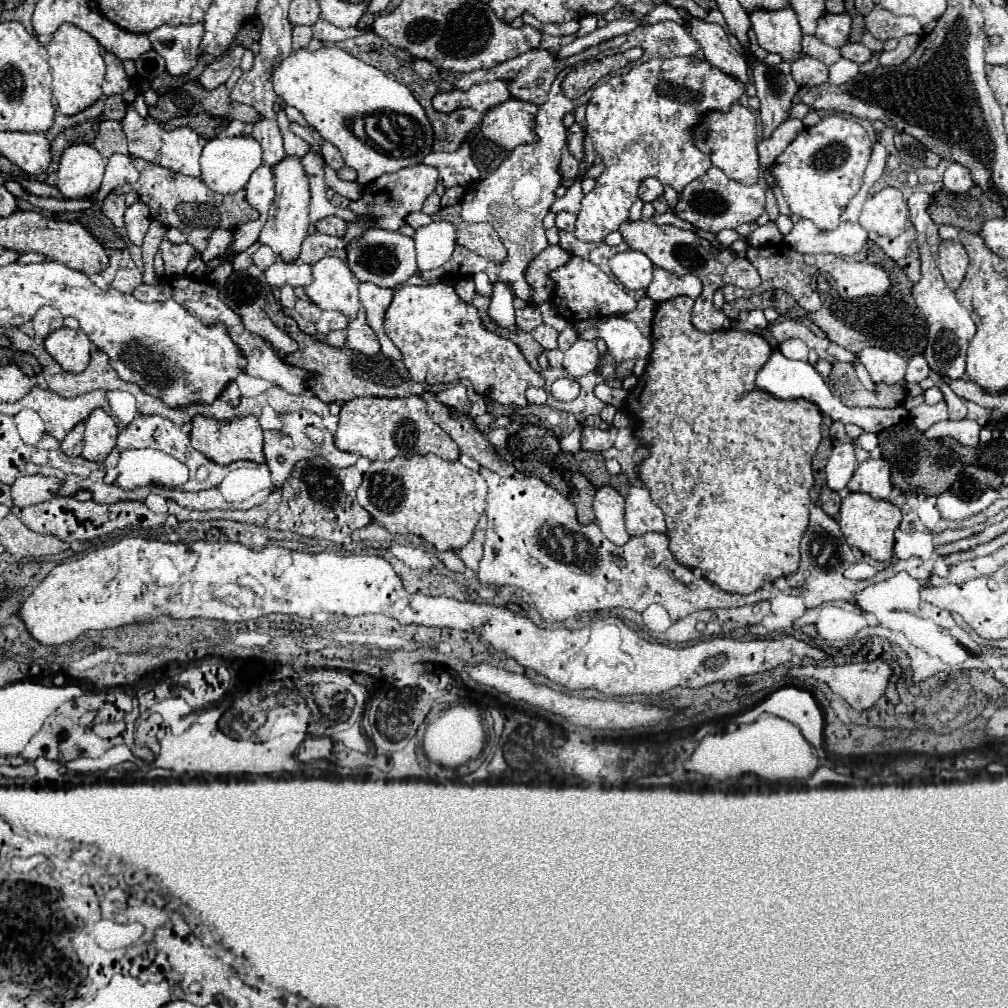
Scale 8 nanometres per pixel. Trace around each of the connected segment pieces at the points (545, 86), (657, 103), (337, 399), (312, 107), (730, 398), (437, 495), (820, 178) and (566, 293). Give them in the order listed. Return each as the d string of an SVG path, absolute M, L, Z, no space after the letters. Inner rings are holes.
M620 35L620 37L614 37L614 39L610 39L610 41L606 41L606 43L598 45L598 47L586 49L586 51L582 51L582 53L578 53L578 55L574 55L574 57L562 59L562 61L556 59L556 55L552 55L552 53L548 53L548 51L544 51L544 49L532 49L532 51L528 51L528 53L524 53L524 55L518 55L518 57L514 57L514 59L508 59L508 61L492 67L492 69L480 69L480 71L470 71L470 73L448 73L448 71L436 69L436 67L434 67L432 63L428 63L428 61L414 59L414 61L412 61L412 71L414 71L418 77L422 77L422 79L434 79L434 81L438 81L438 79L442 77L442 79L450 81L452 87L462 89L462 91L468 91L468 89L470 89L472 85L476 85L476 83L494 81L494 79L504 79L504 81L508 81L508 85L510 85L512 97L516 97L516 99L520 99L520 101L534 103L534 105L542 105L542 103L546 103L546 99L548 99L548 91L550 91L552 81L556 79L556 75L558 75L562 69L566 69L566 67L570 67L570 65L576 65L576 63L580 63L580 61L584 61L584 59L588 59L588 57L592 57L592 55L596 55L596 53L608 49L608 47L620 47L624 41L626 41L626 35Z
M696 57L650 59L634 65L624 75L614 75L596 85L586 107L586 123L594 149L602 157L606 169L596 179L594 189L582 197L582 209L578 211L574 235L586 243L602 243L610 231L616 231L628 219L628 211L638 199L638 187L646 177L656 177L662 185L670 185L680 193L688 183L704 175L712 167L712 161L692 143L692 127L700 123L708 111L728 111L730 105L740 99L744 89L746 87L740 81Z
M272 293L266 295L266 313L274 321L276 327L284 329L298 343L298 351L288 355L286 361L290 365L302 367L310 373L316 373L316 377L312 381L308 381L310 383L308 387L324 403L346 403L346 401L352 401L356 397L410 397L410 395L422 395L422 393L432 389L428 383L414 383L410 379L404 363L388 359L384 353L376 353L372 357L366 357L358 351L348 349L348 347L334 349L326 343L312 339L310 335L306 335L298 329L294 319L290 319L282 313L280 303L272 297Z
M322 47L316 53L310 53L306 49L290 53L274 69L272 81L276 95L286 101L286 105L296 107L304 115L308 125L314 125L322 139L334 143L340 149L344 163L358 173L356 183L360 185L366 185L368 181L384 173L394 173L402 167L420 163L432 151L432 123L428 121L424 107L414 99L412 91L406 85L386 77L380 69L352 57L338 47Z
M676 297L670 301L664 301L658 305L656 315L654 315L654 323L652 323L652 353L648 357L648 365L646 371L642 373L642 377L638 379L636 387L630 391L624 409L636 419L636 437L642 439L648 447L650 447L650 455L646 459L642 459L640 465L636 465L636 473L638 479L648 487L652 501L664 511L666 517L666 535L670 539L670 551L674 555L674 559L692 569L700 569L702 575L718 585L720 589L728 591L728 593L740 593L740 595L748 595L758 591L764 583L774 583L780 577L788 577L792 573L798 571L798 563L800 563L800 539L808 527L808 507L810 507L810 495L808 491L814 485L814 477L812 477L812 457L816 453L816 447L820 443L820 425L822 425L822 413L820 409L806 401L806 399L776 399L764 391L754 391L756 385L756 373L760 371L760 367L768 361L768 355L772 353L770 345L758 335L758 333L748 333L748 331L734 331L734 329L726 329L726 331L716 331L716 333L702 333L696 331L694 325L690 323L690 313L694 307L694 299L688 297ZM650 399L658 399L658 403L654 407L642 407L642 403L650 403Z
M436 455L424 457L394 457L392 461L374 461L364 473L364 481L358 487L358 503L390 533L418 535L438 551L458 551L474 535L474 527L486 509L486 481L480 473L470 471L460 461L444 461Z
M830 115L818 125L806 127L774 161L774 177L790 205L790 211L802 219L814 221L820 229L836 229L838 219L850 199L858 193L866 165L870 161L872 141L862 125L850 117Z
M572 257L564 267L552 271L550 277L556 283L554 303L560 307L560 313L568 321L584 321L584 319L592 319L592 317L618 315L618 313L626 313L626 311L636 309L636 299L632 295L628 295L626 289L616 279L602 273L588 259Z

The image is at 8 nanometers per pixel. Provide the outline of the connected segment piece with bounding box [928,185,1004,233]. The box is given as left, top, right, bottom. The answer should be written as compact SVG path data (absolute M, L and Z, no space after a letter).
M976 185L964 195L952 195L942 191L936 193L928 213L934 223L948 223L968 233L980 233L984 221L1004 217L1004 209L998 203L990 201Z

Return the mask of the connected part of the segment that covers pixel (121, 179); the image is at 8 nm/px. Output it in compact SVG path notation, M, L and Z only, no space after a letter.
M122 153L112 155L108 159L108 165L106 165L106 173L104 173L104 181L100 185L100 191L96 193L98 201L102 203L104 197L112 189L116 189L116 187L120 187L124 183L136 183L136 179L138 179L138 171L132 165L132 159L128 155L122 155Z

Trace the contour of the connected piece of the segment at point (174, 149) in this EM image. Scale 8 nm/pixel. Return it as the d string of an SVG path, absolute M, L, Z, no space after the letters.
M128 107L126 111L126 117L122 121L122 127L124 127L124 133L128 137L128 151L134 155L134 157L142 157L150 163L156 163L160 167L166 167L174 173L182 173L182 175L190 175L190 177L200 177L200 153L202 153L202 147L200 147L200 139L198 135L190 129L190 127L178 127L178 129L172 129L172 131L164 131L156 125L154 119L150 117L140 117L134 107Z

